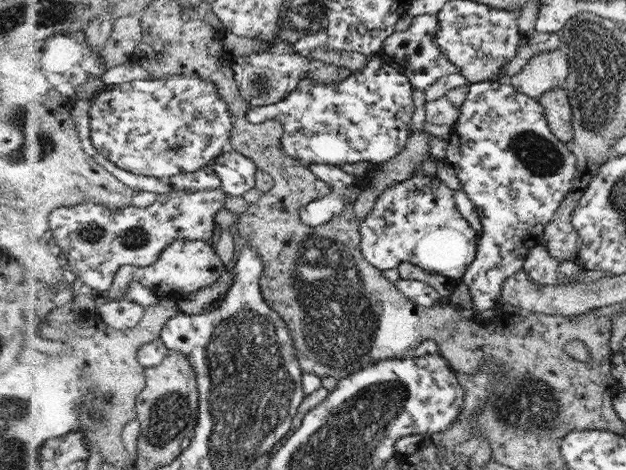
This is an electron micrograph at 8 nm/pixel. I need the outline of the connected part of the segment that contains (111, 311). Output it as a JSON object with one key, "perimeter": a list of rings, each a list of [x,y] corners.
{"perimeter":[[[125,298],[105,303],[97,313],[113,328],[127,330],[139,326],[147,311],[145,306]]]}

